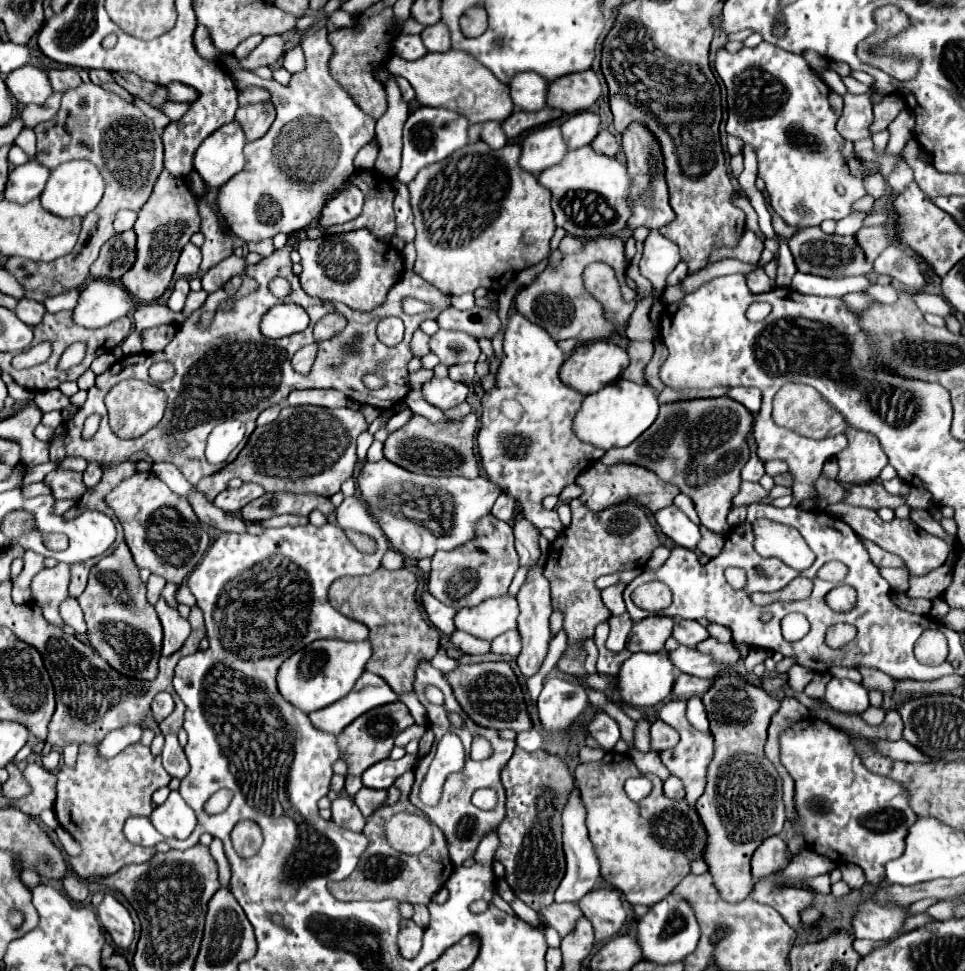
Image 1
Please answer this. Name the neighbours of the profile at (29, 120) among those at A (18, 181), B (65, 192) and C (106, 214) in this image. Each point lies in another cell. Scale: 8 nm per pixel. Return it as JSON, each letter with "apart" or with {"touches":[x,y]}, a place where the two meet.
{"A":"apart","B":"apart","C":{"touches":[52,116]}}

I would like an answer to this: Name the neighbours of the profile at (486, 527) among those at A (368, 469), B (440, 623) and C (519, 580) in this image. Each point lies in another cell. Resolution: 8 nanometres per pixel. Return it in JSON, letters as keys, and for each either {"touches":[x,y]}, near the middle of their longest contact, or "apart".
{"A":{"touches":[462,544]},"B":{"touches":[441,600]},"C":{"touches":[512,579]}}

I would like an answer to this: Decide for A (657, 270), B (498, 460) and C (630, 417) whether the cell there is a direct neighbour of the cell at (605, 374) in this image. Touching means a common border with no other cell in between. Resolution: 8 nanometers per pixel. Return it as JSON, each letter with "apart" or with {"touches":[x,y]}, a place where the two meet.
{"A":"apart","B":{"touches":[566,384]},"C":{"touches":[603,387]}}

